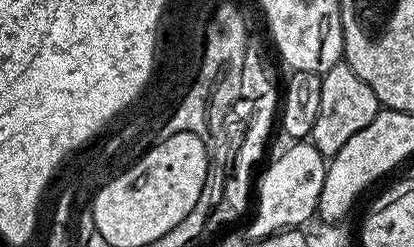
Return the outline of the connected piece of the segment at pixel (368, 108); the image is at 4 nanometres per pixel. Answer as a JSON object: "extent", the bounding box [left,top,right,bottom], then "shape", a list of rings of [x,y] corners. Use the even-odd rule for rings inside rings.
{"extent":[310,61,381,157],"shape":[[[346,61],[335,63],[330,70],[322,75],[322,101],[318,105],[318,117],[314,121],[314,129],[310,136],[310,142],[318,148],[326,157],[331,157],[354,137],[354,133],[362,133],[370,121],[381,110],[378,97],[358,73]]]}

